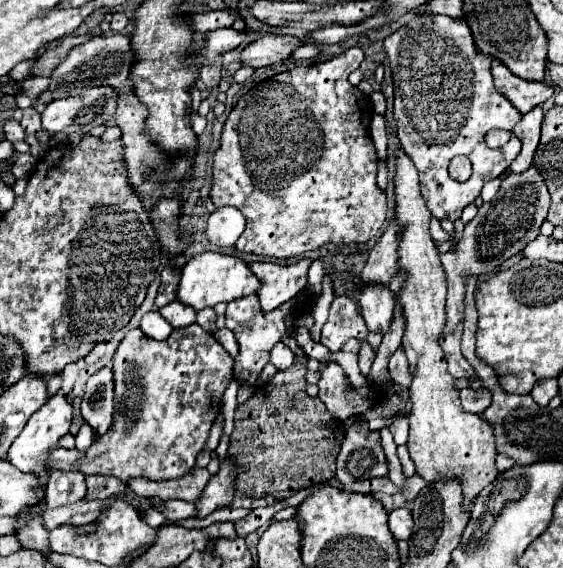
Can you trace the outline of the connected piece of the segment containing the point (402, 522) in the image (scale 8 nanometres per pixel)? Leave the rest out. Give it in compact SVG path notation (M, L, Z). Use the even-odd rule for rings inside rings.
M402 507L402 509L394 509L390 515L388 515L388 527L394 535L394 539L410 539L412 535L412 513Z

